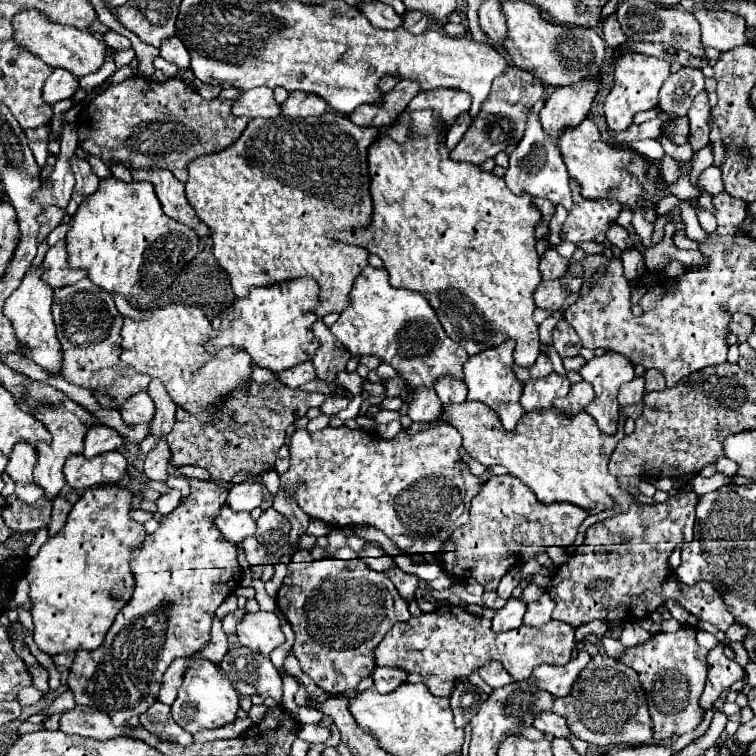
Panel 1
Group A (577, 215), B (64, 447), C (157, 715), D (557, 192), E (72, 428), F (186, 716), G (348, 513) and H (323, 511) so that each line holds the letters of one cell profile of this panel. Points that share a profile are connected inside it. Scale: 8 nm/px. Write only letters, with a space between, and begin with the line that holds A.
A
B E
C
D
F
G H

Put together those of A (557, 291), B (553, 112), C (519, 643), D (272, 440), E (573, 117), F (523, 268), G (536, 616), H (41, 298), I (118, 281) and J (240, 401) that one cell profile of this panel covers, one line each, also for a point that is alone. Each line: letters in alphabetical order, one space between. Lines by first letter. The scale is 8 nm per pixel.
A
B E
C
D J
F
G
H
I

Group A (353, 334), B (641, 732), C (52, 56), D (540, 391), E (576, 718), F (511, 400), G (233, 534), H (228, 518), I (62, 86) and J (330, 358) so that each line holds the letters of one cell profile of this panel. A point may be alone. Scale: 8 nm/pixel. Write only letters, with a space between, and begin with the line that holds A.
A
B E
C
D
F
G H
I
J

